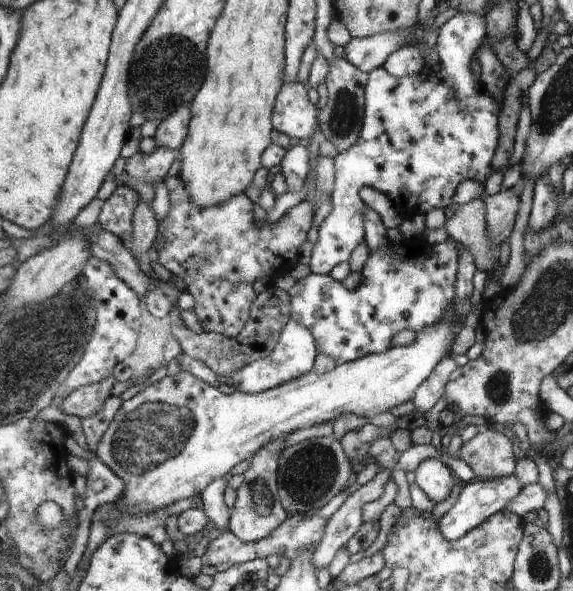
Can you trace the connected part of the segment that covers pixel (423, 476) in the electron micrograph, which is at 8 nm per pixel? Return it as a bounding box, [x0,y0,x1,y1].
[415,458,457,505]

